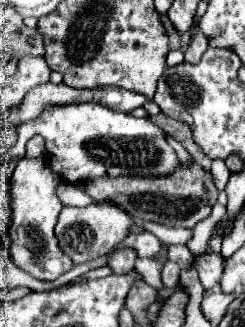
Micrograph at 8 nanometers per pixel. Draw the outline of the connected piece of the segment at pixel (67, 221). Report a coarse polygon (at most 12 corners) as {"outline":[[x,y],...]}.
{"outline":[[114,201],[66,205],[56,239],[74,263],[108,255],[134,219]]}

